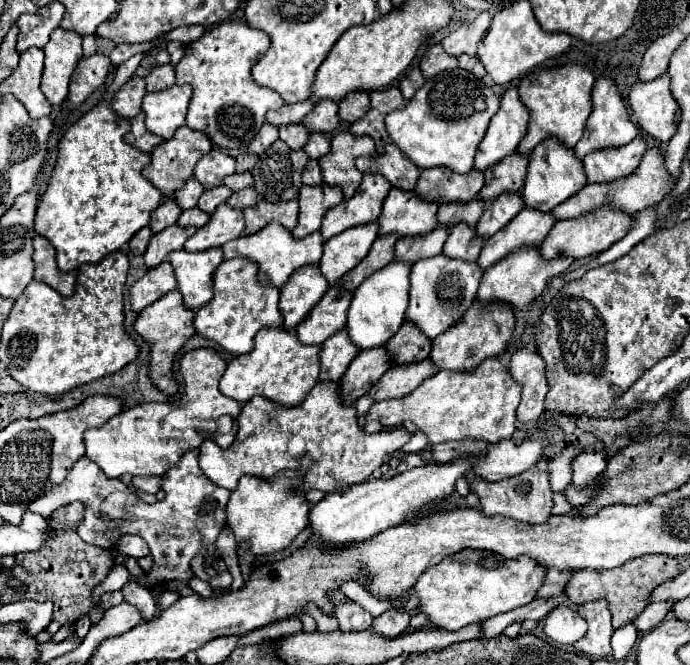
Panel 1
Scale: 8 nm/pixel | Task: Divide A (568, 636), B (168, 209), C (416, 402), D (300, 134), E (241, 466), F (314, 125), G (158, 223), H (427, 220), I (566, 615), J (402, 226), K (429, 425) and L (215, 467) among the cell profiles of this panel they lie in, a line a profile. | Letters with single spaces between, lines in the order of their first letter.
A I
B G
C K
D
E L
F
H J

